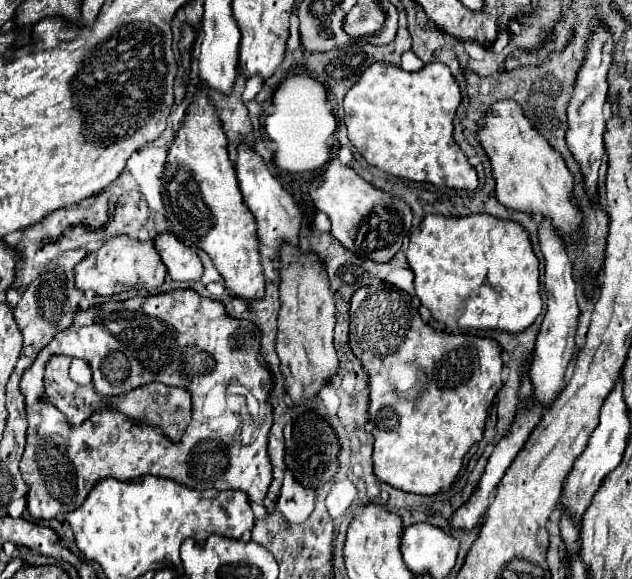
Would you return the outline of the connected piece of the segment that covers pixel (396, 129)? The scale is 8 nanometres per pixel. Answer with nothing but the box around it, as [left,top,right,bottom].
[344,63,478,189]

